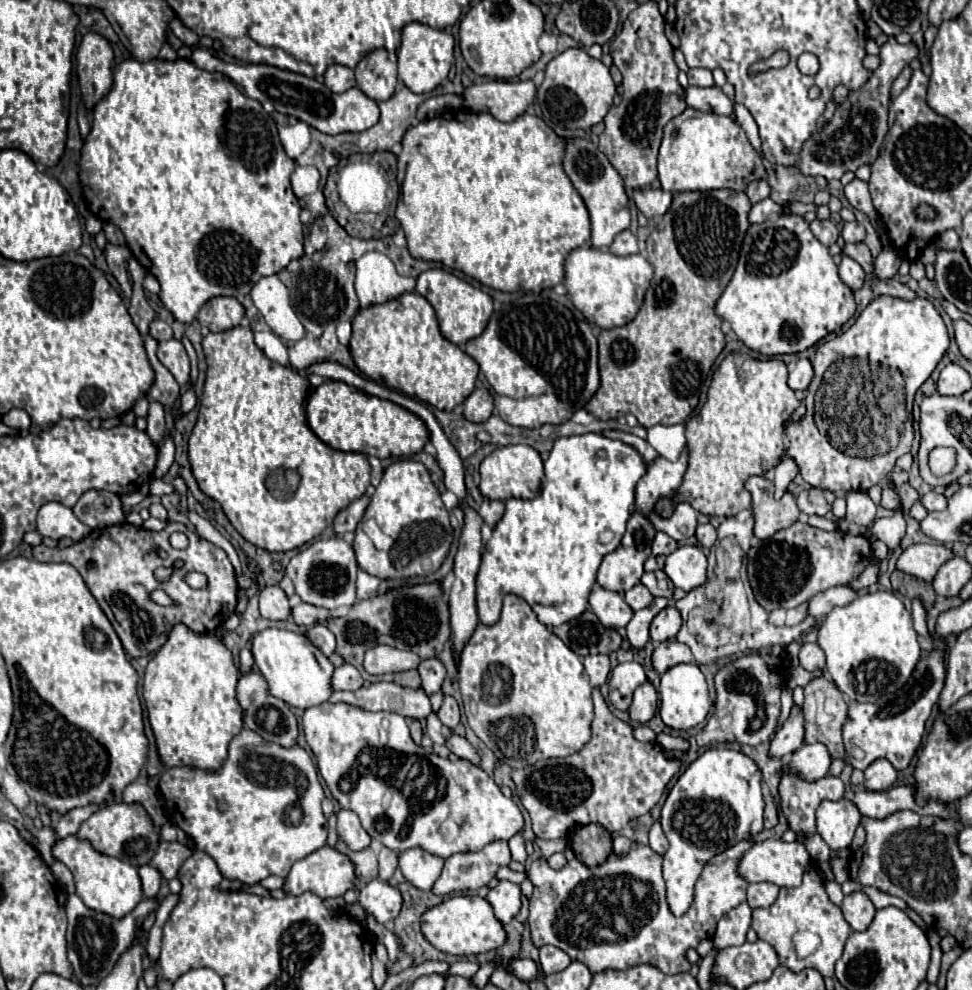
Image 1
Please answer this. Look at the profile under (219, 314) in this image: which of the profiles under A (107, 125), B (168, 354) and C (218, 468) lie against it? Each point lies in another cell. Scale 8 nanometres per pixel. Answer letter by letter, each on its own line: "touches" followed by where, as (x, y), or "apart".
A: touches (214, 297)
B: apart
C: touches (224, 330)

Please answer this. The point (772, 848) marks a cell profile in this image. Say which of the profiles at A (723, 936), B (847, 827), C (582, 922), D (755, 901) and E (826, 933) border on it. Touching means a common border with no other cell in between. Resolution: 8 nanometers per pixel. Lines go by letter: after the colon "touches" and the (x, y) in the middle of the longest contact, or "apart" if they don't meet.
A: apart
B: apart
C: touches (738, 865)
D: touches (765, 881)
E: touches (801, 880)

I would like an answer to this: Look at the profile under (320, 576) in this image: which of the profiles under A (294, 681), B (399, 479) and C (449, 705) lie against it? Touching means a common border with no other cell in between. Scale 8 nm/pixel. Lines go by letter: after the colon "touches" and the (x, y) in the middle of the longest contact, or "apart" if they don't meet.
A: apart
B: touches (355, 555)
C: apart

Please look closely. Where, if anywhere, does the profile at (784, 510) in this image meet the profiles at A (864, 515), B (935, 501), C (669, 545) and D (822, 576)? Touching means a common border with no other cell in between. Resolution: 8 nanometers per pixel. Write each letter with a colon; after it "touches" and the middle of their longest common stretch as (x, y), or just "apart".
A: apart
B: apart
C: apart
D: touches (782, 529)

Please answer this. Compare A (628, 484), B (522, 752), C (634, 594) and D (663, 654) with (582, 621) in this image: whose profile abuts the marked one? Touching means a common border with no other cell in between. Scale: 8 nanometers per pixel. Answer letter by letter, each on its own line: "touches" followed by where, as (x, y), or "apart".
A: touches (571, 619)
B: touches (565, 643)
C: apart
D: apart

